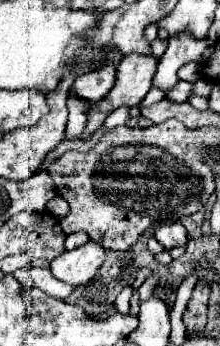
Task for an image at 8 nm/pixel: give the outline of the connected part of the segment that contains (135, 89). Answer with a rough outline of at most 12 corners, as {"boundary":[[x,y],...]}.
{"boundary":[[123,57],[113,89],[93,103],[79,139],[91,139],[109,113],[135,107],[151,89],[157,61]]}

